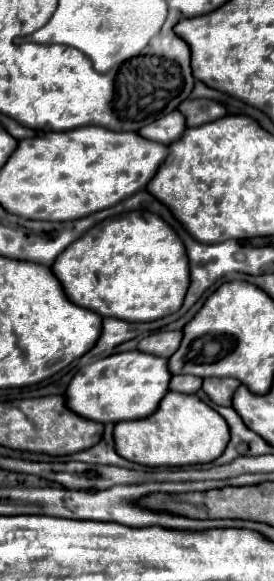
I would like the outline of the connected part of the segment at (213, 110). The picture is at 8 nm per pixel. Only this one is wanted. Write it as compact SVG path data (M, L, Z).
M187 100L179 106L179 112L185 116L187 120L187 128L193 128L193 126L201 126L201 124L207 124L207 122L213 122L215 118L223 118L227 114L227 110L219 104L219 102L213 102L213 100Z

